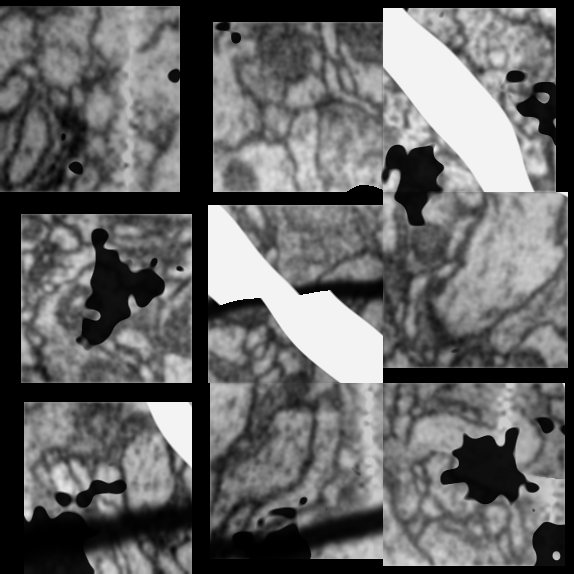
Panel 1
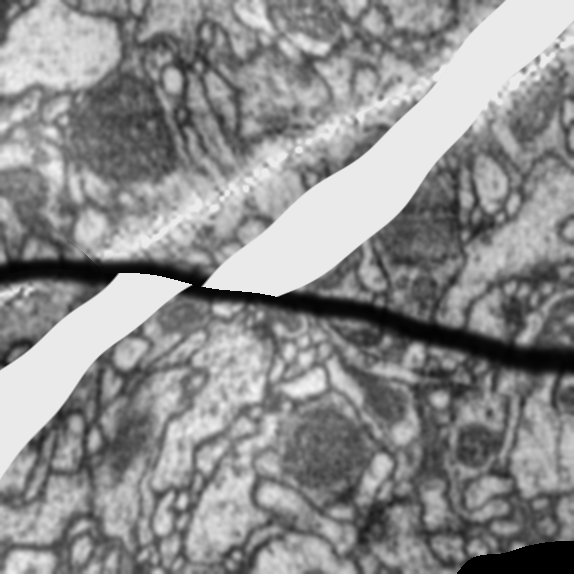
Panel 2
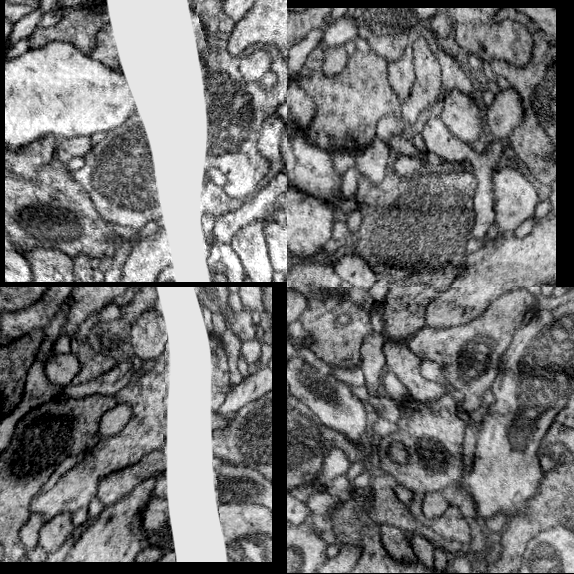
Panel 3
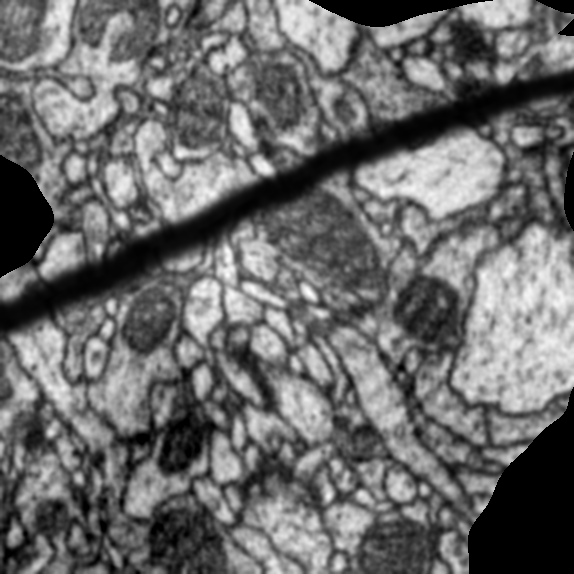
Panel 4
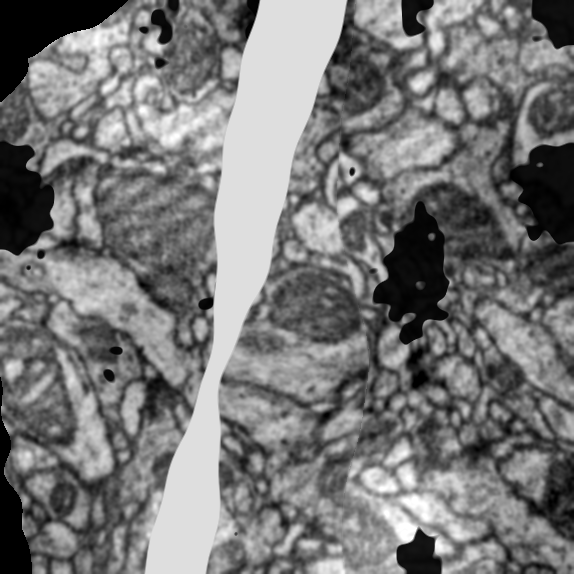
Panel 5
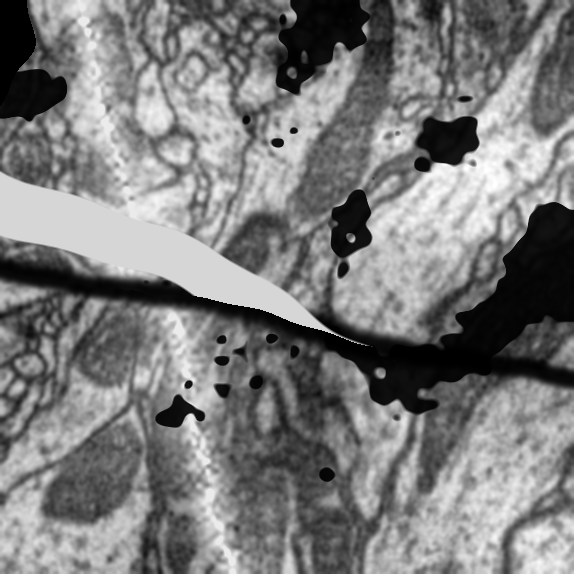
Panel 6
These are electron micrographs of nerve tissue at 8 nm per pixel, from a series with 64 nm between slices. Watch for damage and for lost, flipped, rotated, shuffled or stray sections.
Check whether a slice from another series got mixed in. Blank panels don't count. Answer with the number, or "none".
6

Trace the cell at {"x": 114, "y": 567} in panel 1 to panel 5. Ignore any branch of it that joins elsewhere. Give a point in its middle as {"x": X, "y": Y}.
{"x": 371, "y": 477}

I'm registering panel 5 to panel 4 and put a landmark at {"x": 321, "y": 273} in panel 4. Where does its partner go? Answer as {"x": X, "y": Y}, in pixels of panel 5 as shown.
{"x": 457, "y": 259}

